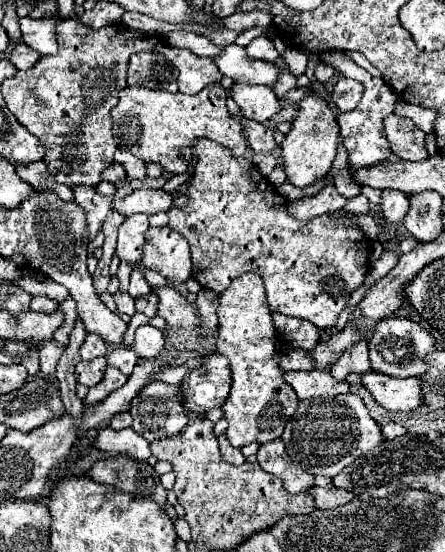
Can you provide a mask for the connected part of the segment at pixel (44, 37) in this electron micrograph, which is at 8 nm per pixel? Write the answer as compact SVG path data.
M23 17L21 31L23 31L23 41L35 49L41 55L53 55L57 53L57 41L55 41L55 25L59 19L31 19Z

